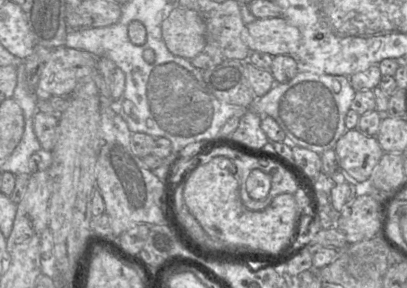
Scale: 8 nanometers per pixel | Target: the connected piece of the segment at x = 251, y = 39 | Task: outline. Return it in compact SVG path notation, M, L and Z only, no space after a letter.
M283 16L257 18L245 25L244 41L251 52L295 57L301 35L299 30Z

